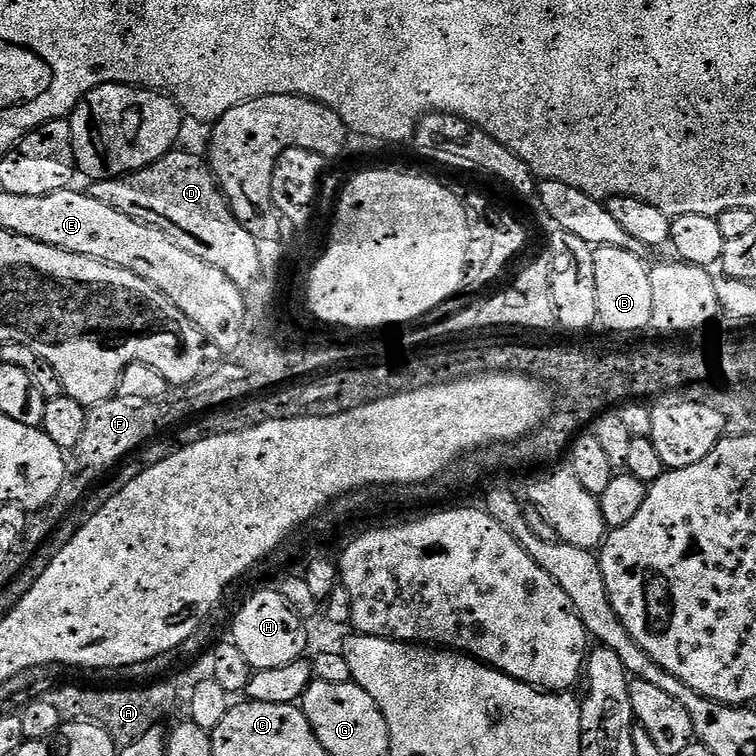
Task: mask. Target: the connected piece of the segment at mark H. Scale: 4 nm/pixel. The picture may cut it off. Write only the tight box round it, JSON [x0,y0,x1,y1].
[231,587,308,671]

